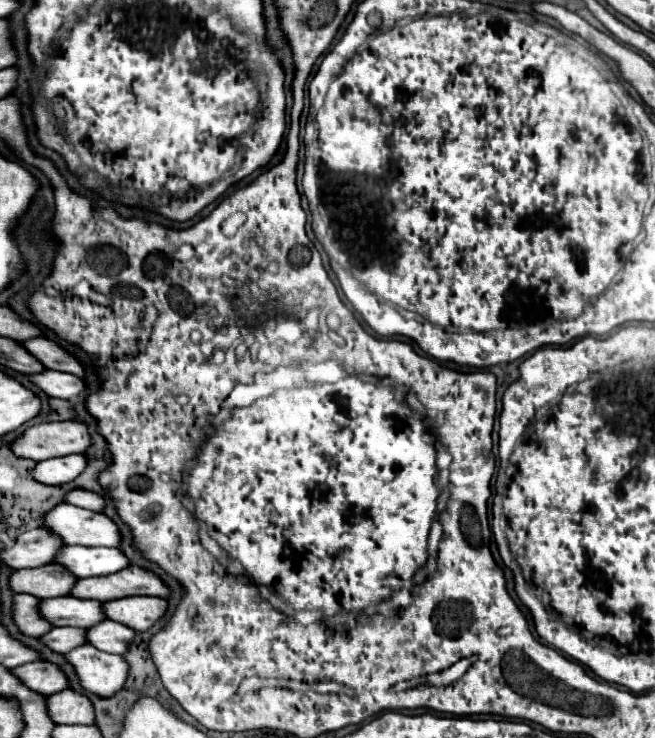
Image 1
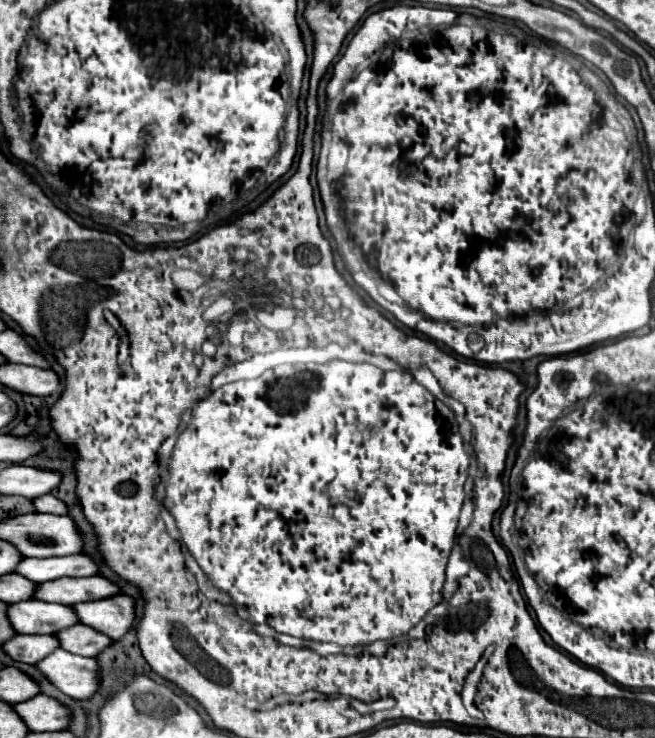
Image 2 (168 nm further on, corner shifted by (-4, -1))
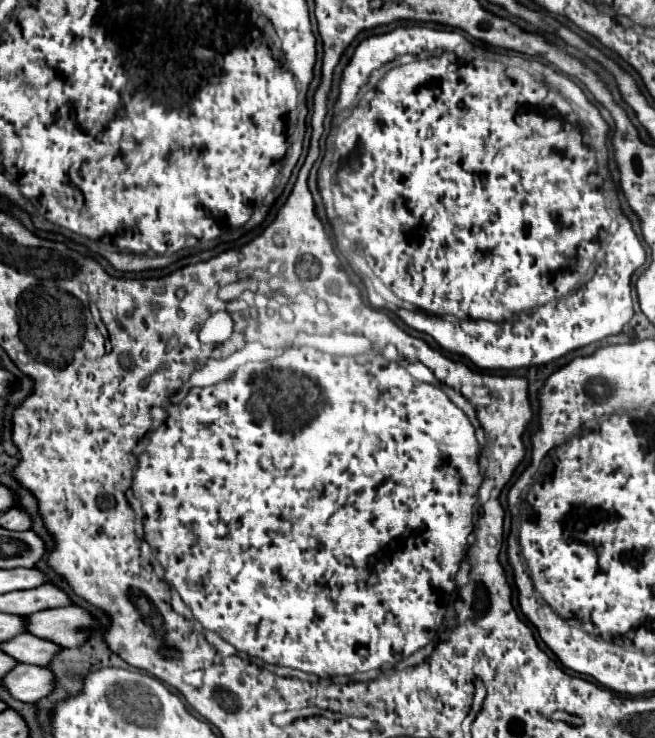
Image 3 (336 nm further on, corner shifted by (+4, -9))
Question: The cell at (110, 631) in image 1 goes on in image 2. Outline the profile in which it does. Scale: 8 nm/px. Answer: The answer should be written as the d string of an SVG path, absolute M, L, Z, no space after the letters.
M78 624L64 628L54 636L58 638L62 650L78 656L90 656L90 658L94 658L98 650L104 650L112 642L104 634L94 634L94 630L90 630L88 626L78 626Z

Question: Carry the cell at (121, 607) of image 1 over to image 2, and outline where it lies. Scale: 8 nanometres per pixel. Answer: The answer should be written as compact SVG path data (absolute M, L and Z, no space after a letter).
M114 594L94 602L80 602L74 604L72 610L76 612L80 624L92 626L108 638L122 638L134 622L134 600L124 594Z

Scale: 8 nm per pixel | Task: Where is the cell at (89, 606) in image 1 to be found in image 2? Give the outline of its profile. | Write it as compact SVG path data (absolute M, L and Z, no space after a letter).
M22 600L6 606L6 616L16 634L54 634L62 626L74 626L70 606Z

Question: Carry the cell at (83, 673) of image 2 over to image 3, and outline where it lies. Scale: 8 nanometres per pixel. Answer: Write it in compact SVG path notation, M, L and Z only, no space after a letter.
M18 664L2 678L10 694L22 702L38 702L54 692L54 674L46 666Z

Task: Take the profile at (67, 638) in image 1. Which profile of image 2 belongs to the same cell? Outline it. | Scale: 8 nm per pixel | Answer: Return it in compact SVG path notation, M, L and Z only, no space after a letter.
M12 636L8 642L2 644L2 650L16 662L24 664L36 664L46 654L50 654L54 648L58 648L58 642L54 642L54 636Z

